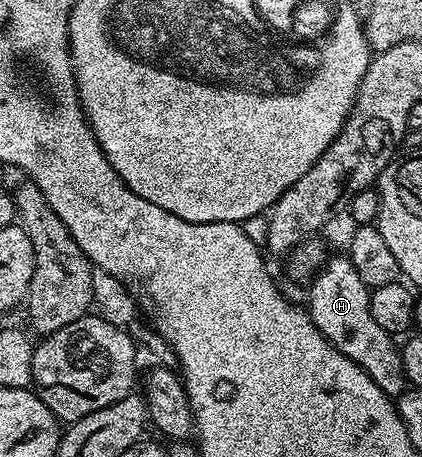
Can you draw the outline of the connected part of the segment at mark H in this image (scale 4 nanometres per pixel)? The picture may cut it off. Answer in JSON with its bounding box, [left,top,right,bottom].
[306,257,406,397]

